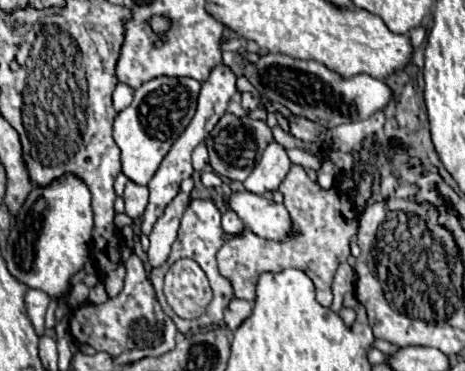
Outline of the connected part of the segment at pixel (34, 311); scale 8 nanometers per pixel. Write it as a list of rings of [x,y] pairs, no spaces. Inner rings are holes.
[[[27,290],[25,308],[35,330],[45,330],[45,312],[51,300],[53,298],[49,298],[49,294],[45,294],[43,290]]]

